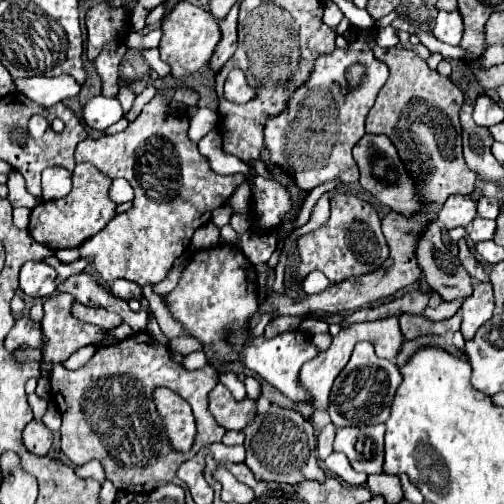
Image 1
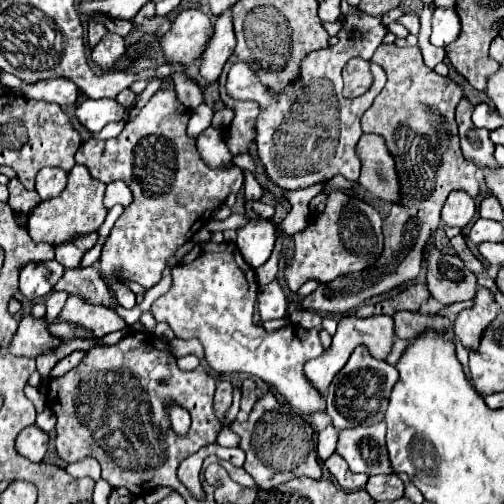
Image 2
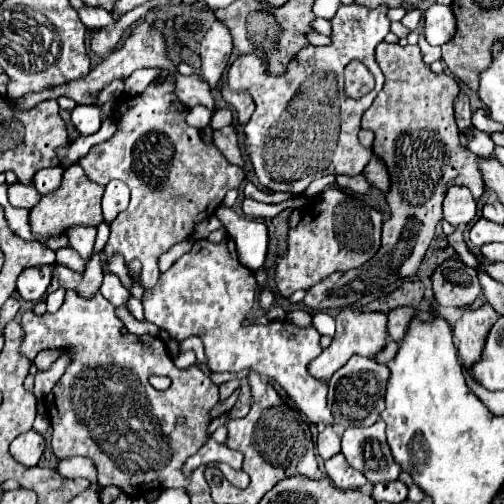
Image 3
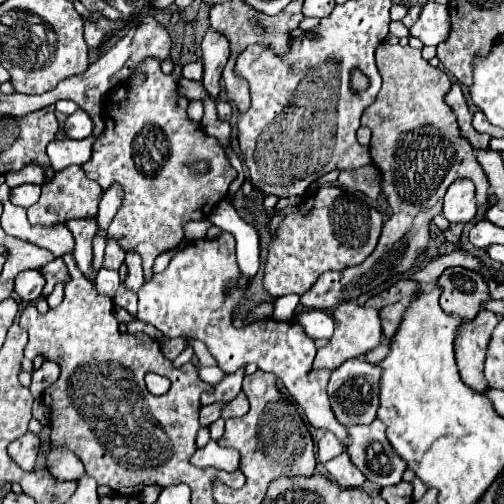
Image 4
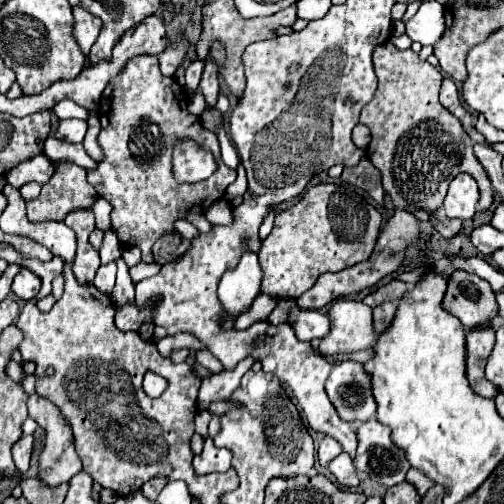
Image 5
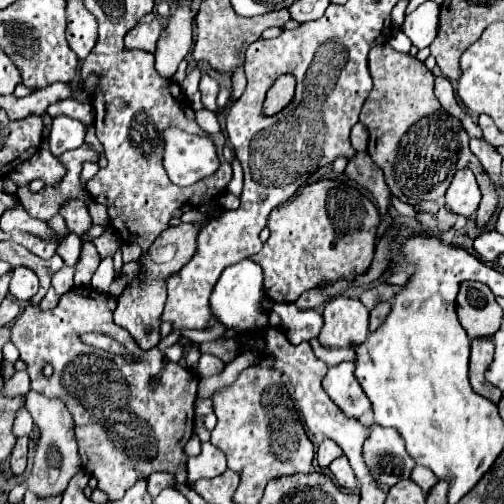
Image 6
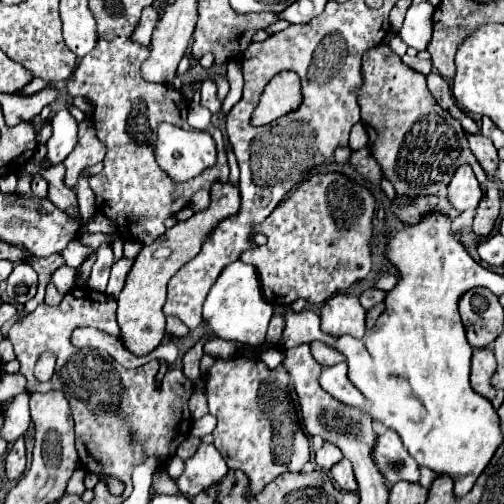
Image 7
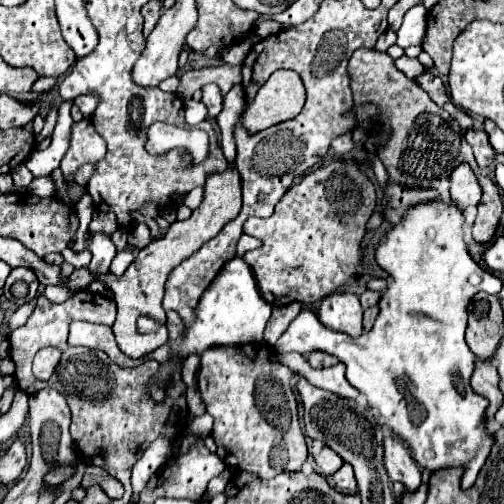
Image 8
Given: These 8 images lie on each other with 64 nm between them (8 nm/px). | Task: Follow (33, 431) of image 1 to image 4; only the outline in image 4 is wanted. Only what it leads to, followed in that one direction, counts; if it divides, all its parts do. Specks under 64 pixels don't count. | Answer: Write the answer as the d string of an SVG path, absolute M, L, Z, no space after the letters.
M32 432L24 434L22 438L14 440L14 442L8 446L10 458L12 458L22 470L32 470L32 468L34 468L38 450L40 450L40 438L38 438L36 434L32 434Z

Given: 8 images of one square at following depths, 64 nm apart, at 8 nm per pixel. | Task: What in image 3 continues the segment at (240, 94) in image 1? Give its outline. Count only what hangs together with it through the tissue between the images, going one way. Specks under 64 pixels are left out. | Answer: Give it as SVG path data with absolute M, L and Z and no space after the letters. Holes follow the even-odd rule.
M360 4L340 6L336 16L332 18L332 44L330 46L308 46L302 52L296 54L296 60L288 66L288 72L284 76L268 76L266 74L266 62L262 62L256 54L240 56L228 70L228 84L236 92L248 92L254 102L256 110L250 118L250 122L244 126L244 136L248 144L248 154L254 164L254 170L264 186L270 190L286 190L286 192L302 192L308 188L308 184L316 178L328 176L328 174L346 174L346 176L358 176L364 166L368 164L368 150L362 148L358 142L360 132L360 118L374 102L376 94L382 90L384 74L378 68L374 60L374 48L384 40L384 36L390 32L390 20L386 18L384 6L370 10ZM350 60L362 60L368 70L376 78L376 86L366 96L352 100L344 94L342 84L342 70Z

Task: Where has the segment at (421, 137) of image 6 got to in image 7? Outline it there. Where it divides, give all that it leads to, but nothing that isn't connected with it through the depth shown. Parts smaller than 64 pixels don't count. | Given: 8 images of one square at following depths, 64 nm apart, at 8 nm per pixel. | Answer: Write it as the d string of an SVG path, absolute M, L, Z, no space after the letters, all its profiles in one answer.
M386 44L374 46L364 54L364 88L360 90L360 108L362 122L370 136L368 148L400 196L436 196L450 184L450 178L462 164L470 164L482 188L482 200L478 204L472 230L478 236L488 236L492 232L500 214L500 186L486 176L478 160L472 156L464 128L448 128L448 112L436 104L428 90L426 76L406 66Z

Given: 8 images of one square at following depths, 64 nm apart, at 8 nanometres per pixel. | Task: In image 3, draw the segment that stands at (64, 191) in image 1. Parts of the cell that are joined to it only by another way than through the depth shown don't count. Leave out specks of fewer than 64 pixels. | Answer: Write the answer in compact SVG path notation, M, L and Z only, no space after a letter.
M54 166L54 168L42 168L40 172L36 172L34 176L34 186L42 196L52 194L56 188L60 188L62 184L62 174L64 168L62 166Z

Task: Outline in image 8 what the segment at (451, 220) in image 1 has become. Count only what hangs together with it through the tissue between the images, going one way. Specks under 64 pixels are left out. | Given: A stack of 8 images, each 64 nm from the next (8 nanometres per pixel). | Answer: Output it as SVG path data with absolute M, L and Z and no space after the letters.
M460 164L450 176L450 196L452 202L464 210L468 206L478 206L482 188L468 164Z

